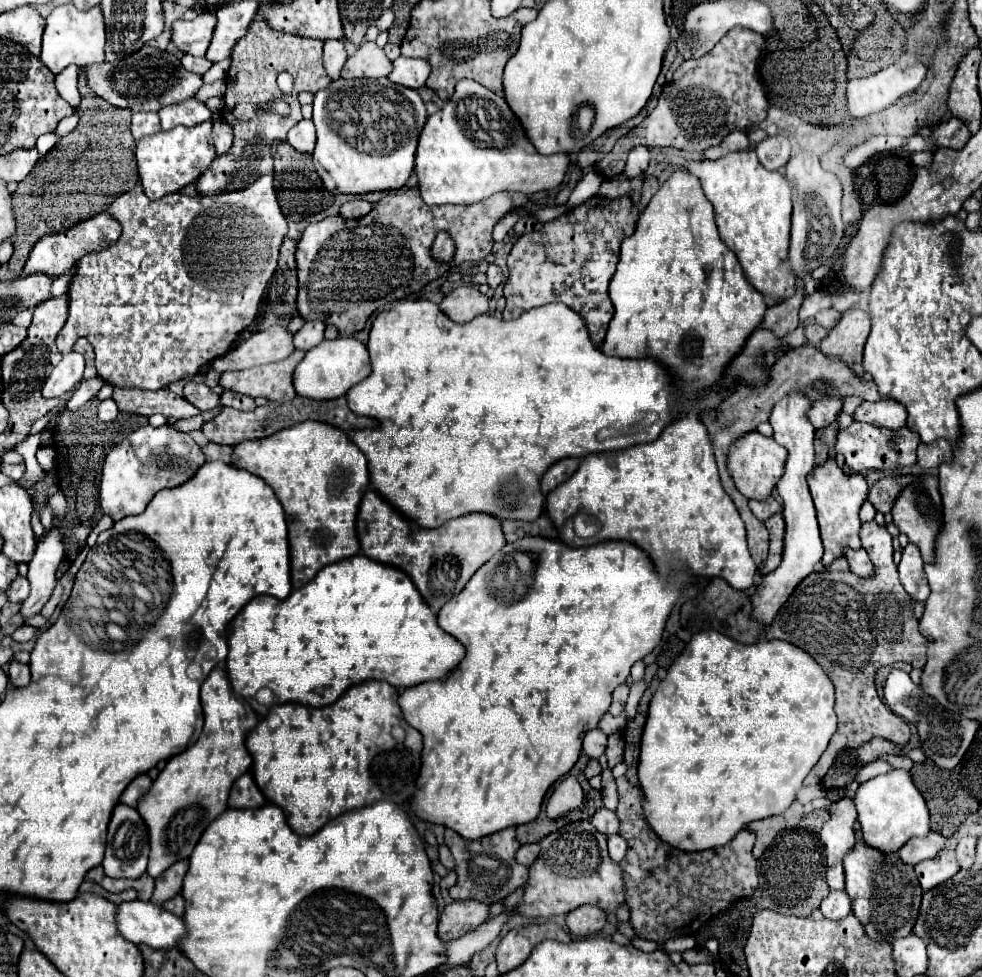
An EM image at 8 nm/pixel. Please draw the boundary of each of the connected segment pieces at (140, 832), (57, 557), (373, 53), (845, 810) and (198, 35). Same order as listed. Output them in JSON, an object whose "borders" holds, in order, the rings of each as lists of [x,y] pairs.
{"borders":[[[[117,804],[109,822],[109,834],[107,834],[107,850],[103,858],[103,868],[105,874],[111,878],[139,878],[147,872],[147,862],[149,862],[149,834],[147,826],[141,818],[141,814],[131,808]]],[[[57,530],[45,532],[29,562],[27,580],[31,582],[31,592],[21,602],[21,612],[19,612],[25,620],[39,614],[47,604],[47,600],[51,598],[51,592],[57,582],[55,578],[57,566],[63,560],[63,552],[65,548],[61,542],[61,534]]],[[[363,42],[359,50],[347,58],[341,76],[343,78],[381,78],[389,76],[393,70],[391,60],[387,58],[385,50],[379,48],[375,42]]],[[[841,798],[829,808],[831,818],[817,832],[827,852],[827,884],[831,890],[843,890],[843,856],[855,846],[853,824],[857,820],[855,804],[851,798]]],[[[199,14],[193,20],[175,20],[171,40],[183,52],[189,52],[193,56],[205,56],[213,36],[215,22],[217,20],[211,14]]]]}

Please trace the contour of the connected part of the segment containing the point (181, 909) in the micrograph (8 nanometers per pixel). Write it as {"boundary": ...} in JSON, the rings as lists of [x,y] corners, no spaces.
{"boundary":[[[177,894],[175,898],[167,900],[167,902],[163,904],[163,908],[169,910],[169,912],[173,912],[175,916],[183,916],[183,914],[185,914],[185,900],[183,900],[181,894]]]}

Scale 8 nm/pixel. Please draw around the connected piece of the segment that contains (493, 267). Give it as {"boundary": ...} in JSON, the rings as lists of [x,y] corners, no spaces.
{"boundary":[[[489,264],[489,270],[487,270],[487,284],[489,284],[491,288],[497,288],[501,282],[503,282],[501,268],[499,268],[497,264]]]}

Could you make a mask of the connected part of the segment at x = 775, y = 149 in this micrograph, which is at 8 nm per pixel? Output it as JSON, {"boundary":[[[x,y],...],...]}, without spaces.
{"boundary":[[[769,136],[755,146],[755,154],[767,170],[783,168],[789,162],[789,152],[791,146],[785,136]]]}

